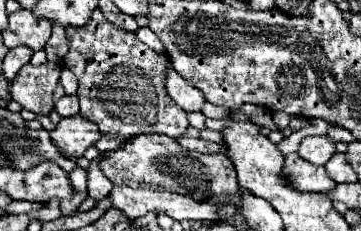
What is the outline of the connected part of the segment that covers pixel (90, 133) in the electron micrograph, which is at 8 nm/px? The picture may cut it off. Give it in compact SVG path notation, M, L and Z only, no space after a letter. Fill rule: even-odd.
M80 114L62 118L54 132L50 132L52 142L60 148L64 156L82 156L86 148L94 146L100 140L98 126Z

